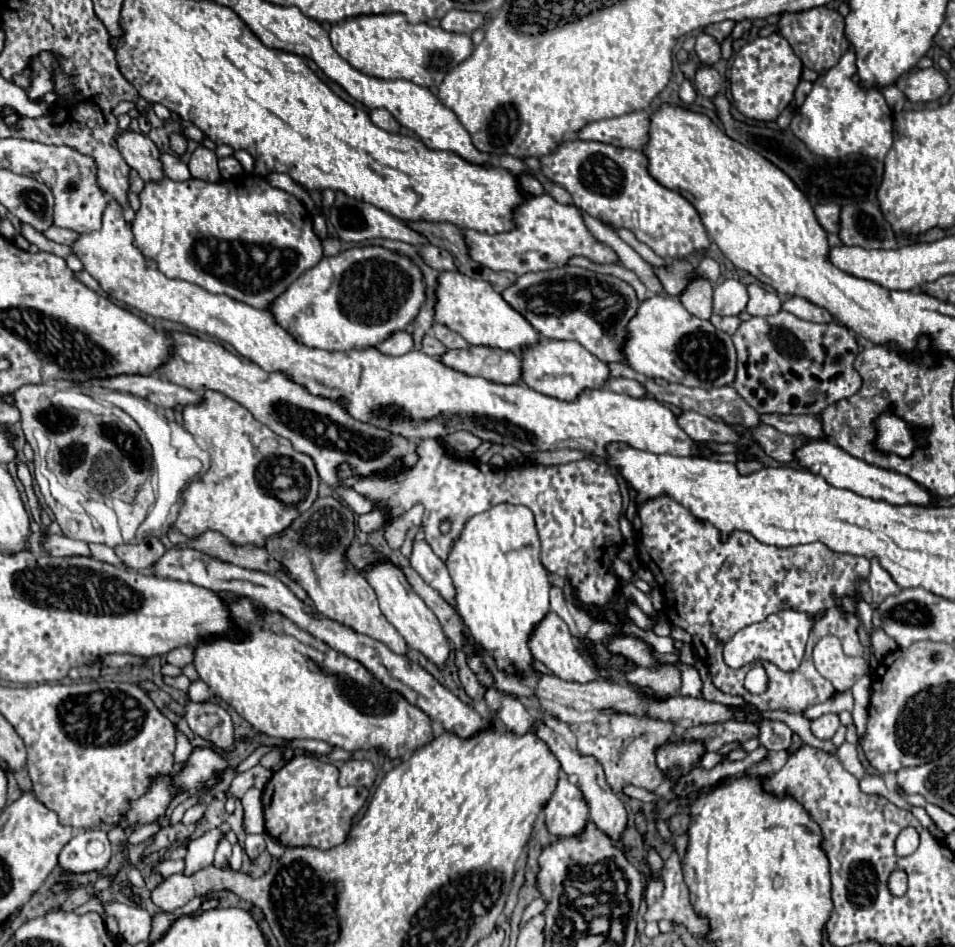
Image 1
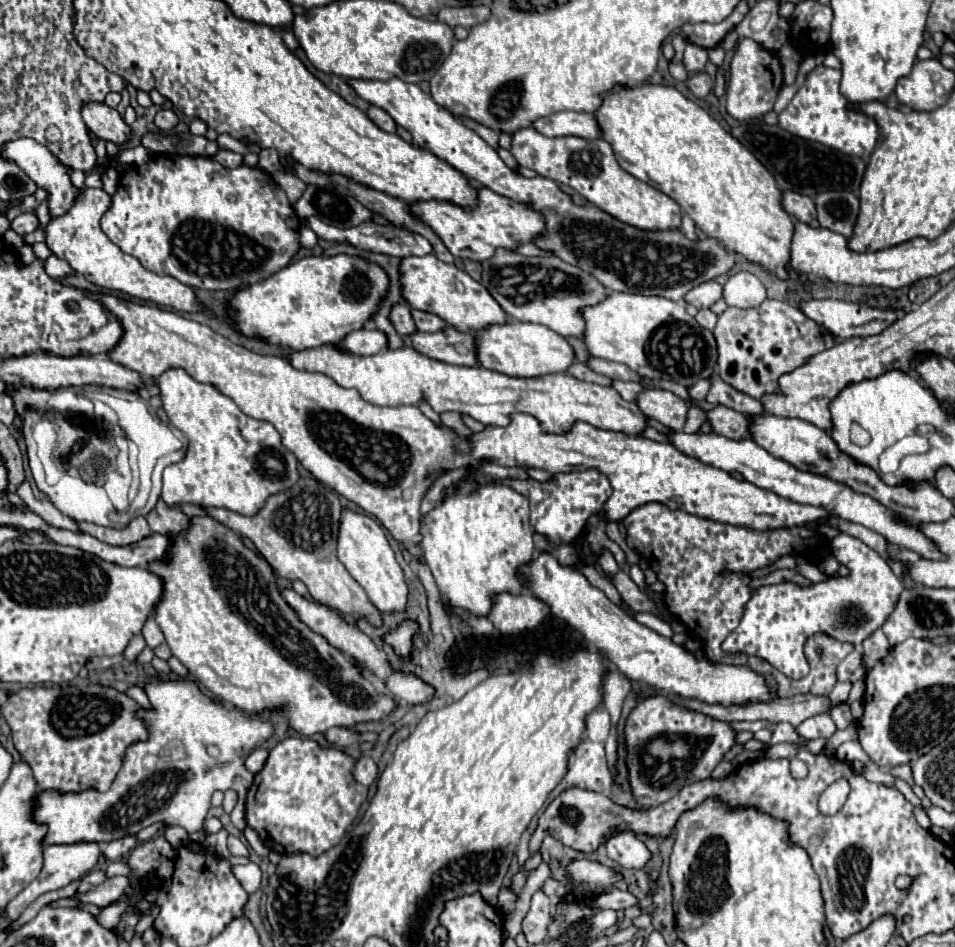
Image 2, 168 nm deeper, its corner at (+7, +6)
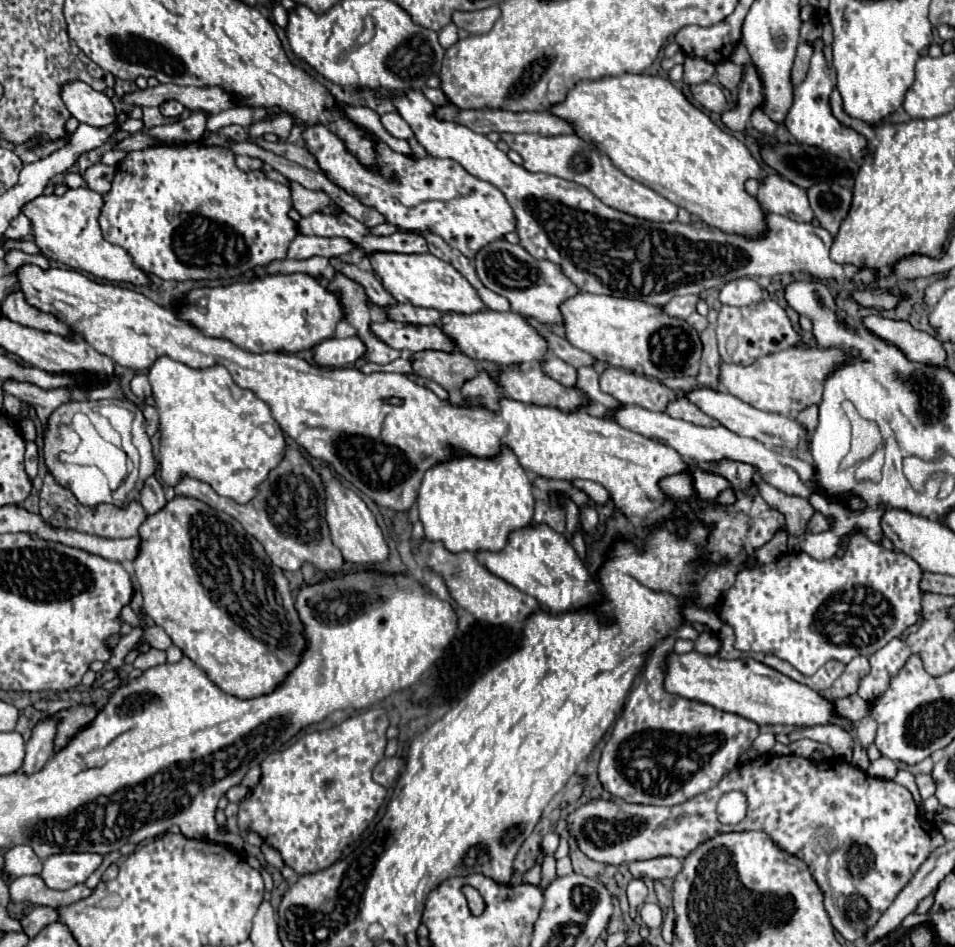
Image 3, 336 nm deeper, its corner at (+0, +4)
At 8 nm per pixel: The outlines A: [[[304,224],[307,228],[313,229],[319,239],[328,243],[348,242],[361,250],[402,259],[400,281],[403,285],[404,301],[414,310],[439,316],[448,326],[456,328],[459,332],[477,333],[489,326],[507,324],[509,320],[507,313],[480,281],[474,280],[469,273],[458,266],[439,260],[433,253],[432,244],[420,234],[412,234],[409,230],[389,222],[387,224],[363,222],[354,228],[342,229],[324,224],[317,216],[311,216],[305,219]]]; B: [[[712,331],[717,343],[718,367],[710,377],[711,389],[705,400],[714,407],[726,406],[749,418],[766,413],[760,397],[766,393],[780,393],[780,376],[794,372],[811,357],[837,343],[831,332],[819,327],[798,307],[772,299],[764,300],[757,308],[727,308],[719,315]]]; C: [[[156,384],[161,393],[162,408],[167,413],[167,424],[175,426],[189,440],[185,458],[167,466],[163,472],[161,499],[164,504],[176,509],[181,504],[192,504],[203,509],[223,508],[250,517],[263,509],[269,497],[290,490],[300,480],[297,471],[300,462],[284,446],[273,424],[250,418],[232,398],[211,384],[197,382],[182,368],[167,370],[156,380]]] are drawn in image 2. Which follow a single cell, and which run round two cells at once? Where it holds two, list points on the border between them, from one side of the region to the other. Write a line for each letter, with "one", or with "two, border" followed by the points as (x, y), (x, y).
A: two, border (432, 253), (420, 256), (408, 255), (402, 259)
B: two, border (717, 370), (717, 373), (732, 387), (759, 400)
C: one

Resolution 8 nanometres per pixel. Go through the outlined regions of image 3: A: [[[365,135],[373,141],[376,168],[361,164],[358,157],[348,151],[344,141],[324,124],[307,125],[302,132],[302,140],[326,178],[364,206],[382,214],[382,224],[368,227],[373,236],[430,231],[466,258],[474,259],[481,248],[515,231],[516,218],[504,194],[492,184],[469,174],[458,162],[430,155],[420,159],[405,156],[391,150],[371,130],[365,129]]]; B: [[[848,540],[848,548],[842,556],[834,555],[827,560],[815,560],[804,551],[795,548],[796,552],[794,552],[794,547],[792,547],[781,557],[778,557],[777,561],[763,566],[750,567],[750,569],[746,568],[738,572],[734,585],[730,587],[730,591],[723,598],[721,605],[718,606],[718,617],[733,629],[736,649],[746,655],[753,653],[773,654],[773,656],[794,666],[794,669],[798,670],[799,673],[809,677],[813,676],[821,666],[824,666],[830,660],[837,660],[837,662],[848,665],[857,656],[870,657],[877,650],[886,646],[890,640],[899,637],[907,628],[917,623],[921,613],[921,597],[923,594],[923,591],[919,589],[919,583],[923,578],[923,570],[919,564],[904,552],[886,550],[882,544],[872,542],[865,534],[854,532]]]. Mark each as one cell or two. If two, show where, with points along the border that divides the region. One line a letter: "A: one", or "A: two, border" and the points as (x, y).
A: one
B: one

